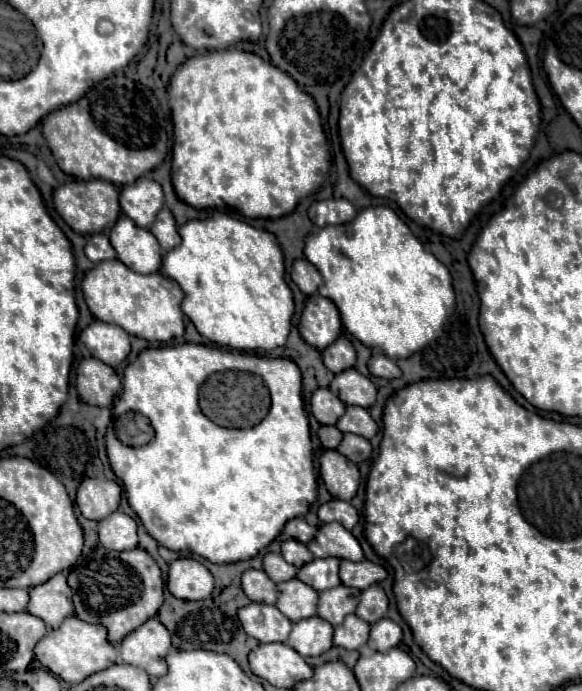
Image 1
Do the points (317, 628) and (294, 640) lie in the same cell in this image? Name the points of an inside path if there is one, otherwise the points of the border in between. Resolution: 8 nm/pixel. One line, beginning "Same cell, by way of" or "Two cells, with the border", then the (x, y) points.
Same cell, by way of (305, 634)

